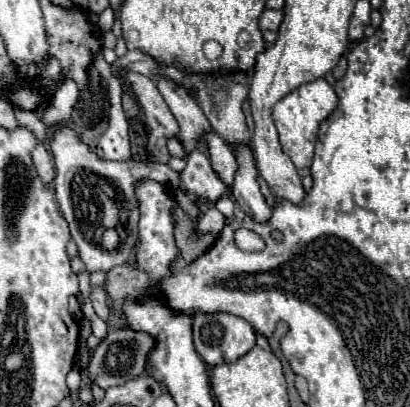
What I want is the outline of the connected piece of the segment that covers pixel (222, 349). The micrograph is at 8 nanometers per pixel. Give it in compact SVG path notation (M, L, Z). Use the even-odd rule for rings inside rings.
M198 313L194 315L194 345L208 365L236 361L256 345L256 331L236 315ZM216 323L222 327L222 335L216 335Z

